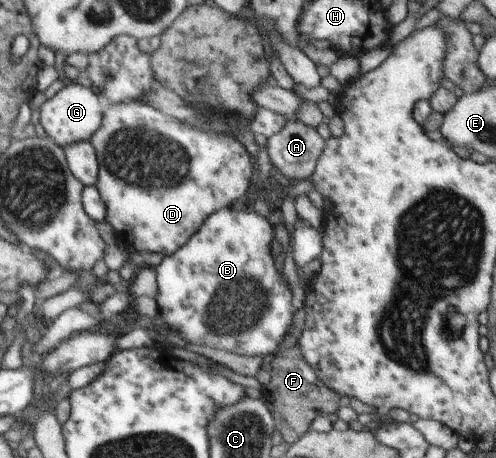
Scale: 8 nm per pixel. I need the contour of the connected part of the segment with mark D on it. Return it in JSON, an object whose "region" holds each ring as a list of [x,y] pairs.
{"region":[[[130,102],[109,106],[103,116],[102,127],[90,138],[98,160],[97,190],[106,206],[105,222],[114,228],[119,243],[132,251],[170,255],[206,223],[210,214],[226,209],[236,198],[245,198],[252,164],[244,146],[227,134],[204,132],[188,125],[184,120],[164,115],[151,105]]]}

